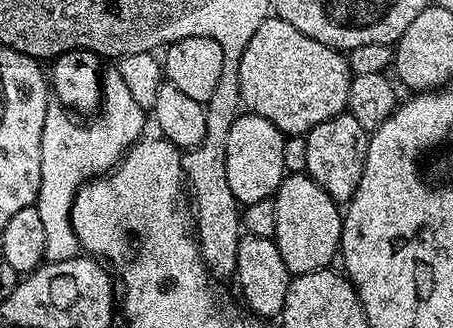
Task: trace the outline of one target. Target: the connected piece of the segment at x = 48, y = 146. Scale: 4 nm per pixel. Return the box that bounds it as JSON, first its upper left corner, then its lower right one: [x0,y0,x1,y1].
[36,67,148,263]

